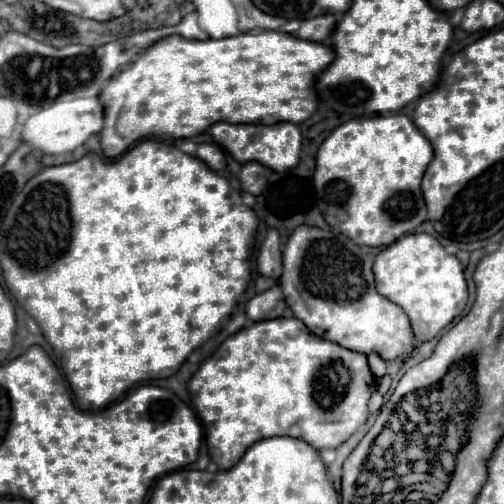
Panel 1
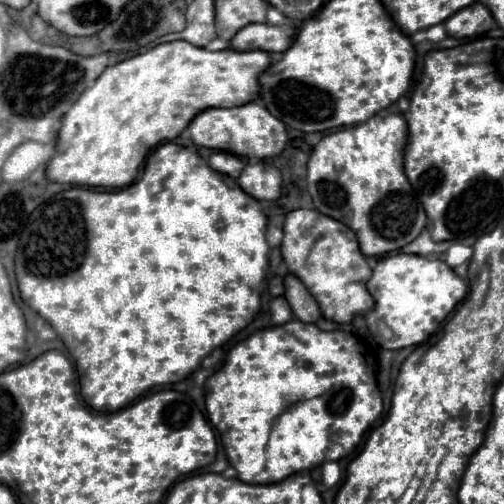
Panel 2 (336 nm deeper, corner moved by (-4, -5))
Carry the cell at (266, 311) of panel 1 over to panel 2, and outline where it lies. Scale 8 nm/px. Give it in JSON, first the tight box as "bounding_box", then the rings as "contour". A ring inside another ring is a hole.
{"bounding_box":[271,297,293,325],"contour":[[[275,297],[271,301],[271,321],[275,325],[283,325],[291,319],[293,319],[293,313],[291,313],[291,307],[289,307],[287,299],[285,297]]]}

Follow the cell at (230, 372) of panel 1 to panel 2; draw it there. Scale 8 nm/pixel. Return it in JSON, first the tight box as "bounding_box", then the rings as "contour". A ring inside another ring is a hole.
{"bounding_box":[205,319,383,485],"contour":[[[297,319],[257,331],[235,345],[223,367],[209,377],[205,399],[209,421],[221,433],[223,447],[227,441],[227,457],[237,469],[239,479],[251,485],[277,483],[293,473],[319,467],[325,461],[339,461],[349,455],[383,409],[375,365],[377,359],[371,347],[363,347],[351,333],[321,331],[317,325],[301,323]]]}

